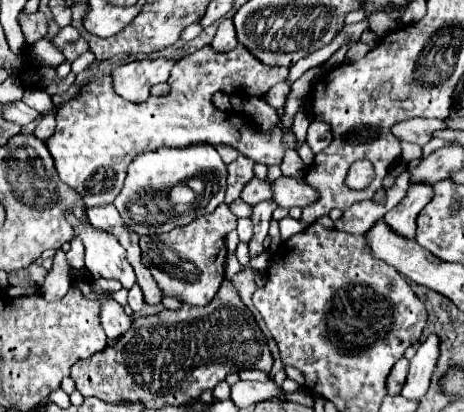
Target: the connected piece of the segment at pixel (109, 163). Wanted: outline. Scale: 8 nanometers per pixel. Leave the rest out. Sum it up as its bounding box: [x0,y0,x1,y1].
[46,45,296,207]

